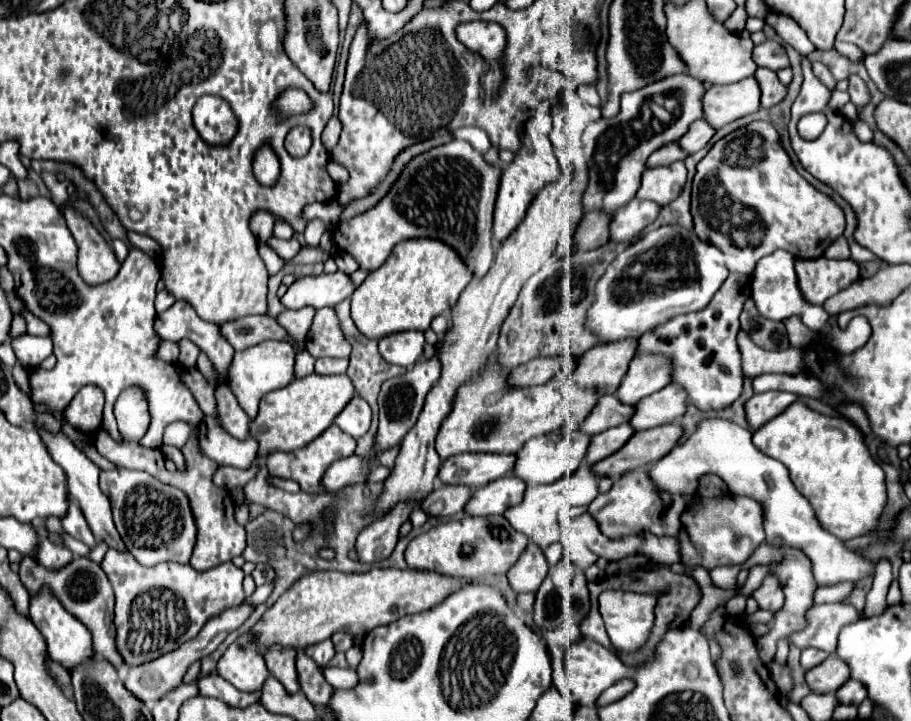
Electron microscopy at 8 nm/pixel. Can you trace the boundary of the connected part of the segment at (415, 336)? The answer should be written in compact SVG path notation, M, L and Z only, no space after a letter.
M397 332L397 336L385 336L379 340L379 354L397 366L411 368L423 352L423 332Z

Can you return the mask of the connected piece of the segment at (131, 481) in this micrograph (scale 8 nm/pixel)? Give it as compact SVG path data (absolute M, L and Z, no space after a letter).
M115 468L111 472L101 472L101 490L109 496L113 508L113 522L121 534L127 550L143 566L153 566L159 562L179 562L187 564L195 544L195 522L189 508L187 496L173 486L159 482L147 472Z

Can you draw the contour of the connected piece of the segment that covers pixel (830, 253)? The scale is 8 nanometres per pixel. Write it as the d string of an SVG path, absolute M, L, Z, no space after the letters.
M841 236L837 238L827 250L825 250L825 256L827 258L849 258L849 244L847 244L847 238Z

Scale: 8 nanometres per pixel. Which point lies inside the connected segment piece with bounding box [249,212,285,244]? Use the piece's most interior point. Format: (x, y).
(261, 223)

